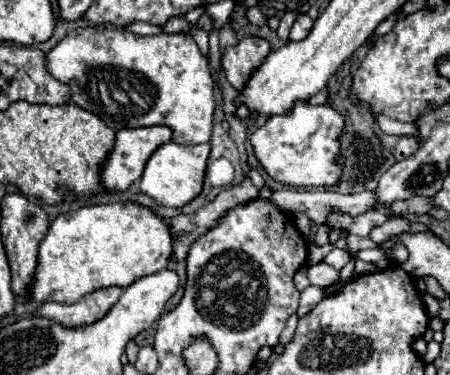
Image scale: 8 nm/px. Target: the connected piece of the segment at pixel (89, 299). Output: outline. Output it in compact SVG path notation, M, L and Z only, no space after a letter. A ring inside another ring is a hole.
M110 286L96 290L92 294L86 294L80 302L76 304L58 304L58 302L46 302L40 306L38 314L62 324L66 328L78 328L78 326L88 326L94 324L96 320L104 318L106 312L112 308L112 304L120 298L122 288Z

